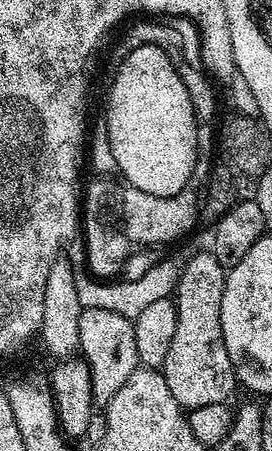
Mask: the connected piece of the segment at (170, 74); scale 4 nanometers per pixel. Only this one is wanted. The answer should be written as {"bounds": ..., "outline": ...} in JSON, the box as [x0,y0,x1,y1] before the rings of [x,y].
{"bounds":[104,44,200,196],"outline":[[[135,44],[129,51],[130,53],[123,58],[122,65],[119,66],[118,73],[114,76],[114,81],[110,84],[110,101],[106,104],[106,115],[104,115],[112,154],[115,155],[117,171],[127,180],[125,183],[129,187],[139,188],[142,191],[147,191],[148,194],[154,194],[156,196],[175,196],[176,194],[180,194],[180,190],[184,190],[184,186],[190,181],[190,175],[194,173],[195,164],[199,163],[198,128],[200,128],[200,122],[194,116],[192,98],[188,98],[188,90],[184,88],[184,82],[181,81],[180,74],[172,66],[168,54],[160,46],[156,46],[155,44]]]}

